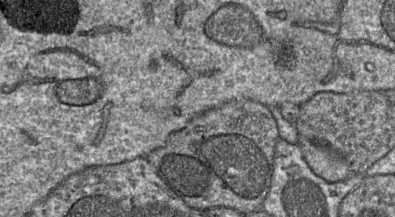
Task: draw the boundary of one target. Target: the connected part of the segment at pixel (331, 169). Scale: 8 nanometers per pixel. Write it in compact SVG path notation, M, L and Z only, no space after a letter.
M302 139L299 142L304 159L312 171L327 182L348 179L352 171L348 163L329 147Z

